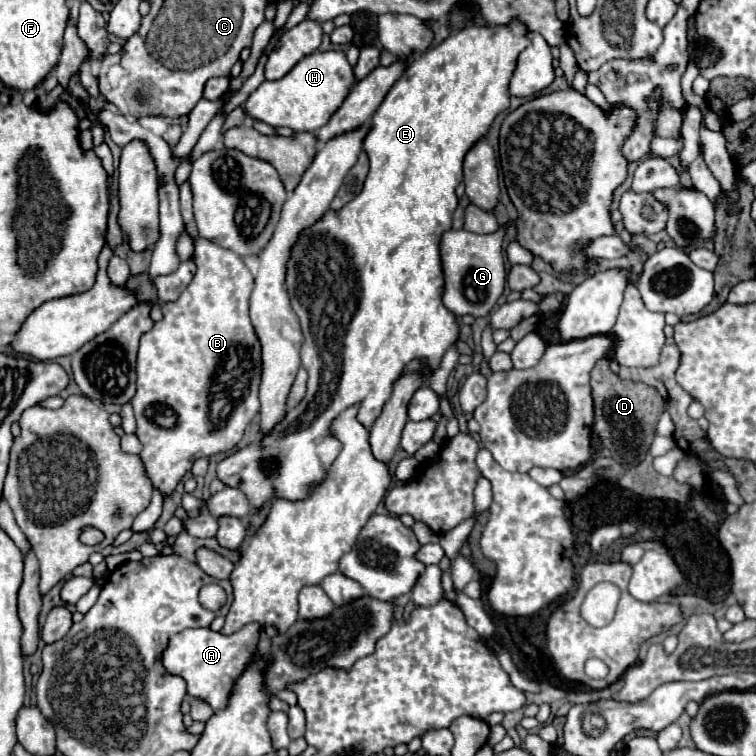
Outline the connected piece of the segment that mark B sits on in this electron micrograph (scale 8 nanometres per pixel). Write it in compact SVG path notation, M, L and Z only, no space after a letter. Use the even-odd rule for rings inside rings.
M188 182L180 186L180 206L182 206L186 234L194 240L192 260L198 270L188 288L176 302L162 304L164 318L142 334L138 364L136 364L138 390L136 396L132 398L134 416L138 422L136 436L144 446L140 458L146 466L148 478L162 494L170 494L176 488L176 484L192 468L192 462L196 458L232 450L240 442L248 422L260 410L260 400L258 400L258 388L262 378L260 340L248 316L248 300L254 288L254 276L246 268L244 260L236 258L232 250L224 250L222 246L216 246L214 242L208 242L206 238L198 236L192 214L192 192ZM168 416L172 416L174 420L172 426L168 426L164 420Z

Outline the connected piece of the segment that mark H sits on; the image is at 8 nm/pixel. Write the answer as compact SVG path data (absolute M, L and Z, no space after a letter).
M312 52L304 56L286 76L280 80L264 80L244 102L244 114L270 124L270 126L288 126L294 132L316 132L328 118L340 108L354 84L352 66L348 64L344 52Z

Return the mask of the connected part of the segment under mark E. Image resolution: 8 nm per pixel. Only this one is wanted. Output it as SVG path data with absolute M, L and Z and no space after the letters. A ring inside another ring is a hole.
M516 22L512 26L492 28L466 26L454 36L450 34L440 46L420 54L390 88L372 116L370 130L364 136L370 172L360 196L336 212L328 210L320 222L300 234L298 244L292 248L286 290L304 332L300 360L308 372L306 396L268 434L230 454L216 468L218 480L242 490L254 510L280 498L290 502L306 500L310 490L326 478L340 452L340 442L330 432L332 420L356 404L360 424L370 428L392 396L392 386L404 368L412 360L420 360L424 362L424 374L430 376L440 368L446 350L458 340L458 320L442 302L444 272L438 250L440 238L444 230L452 228L452 214L458 206L454 190L462 182L460 162L464 162L464 150L480 134L486 136L492 120L510 106L508 82L518 54L528 46L526 32ZM266 460L276 462L272 466L276 472L274 478L262 466Z

